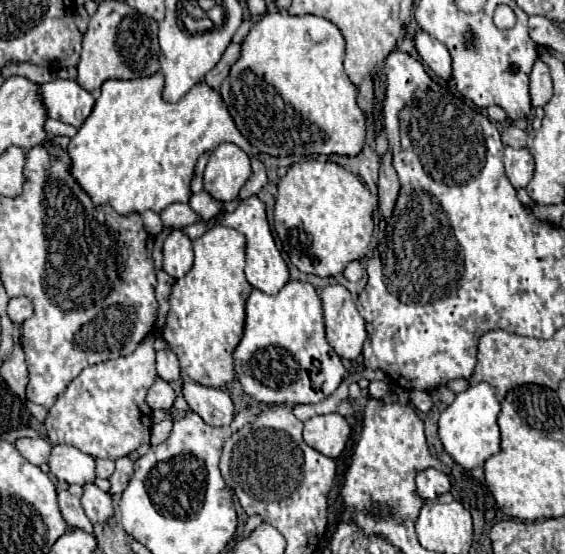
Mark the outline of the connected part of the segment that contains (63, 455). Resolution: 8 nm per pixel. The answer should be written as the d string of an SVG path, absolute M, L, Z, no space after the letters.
M53 446L49 458L51 474L67 484L89 484L95 480L95 458L75 446Z

